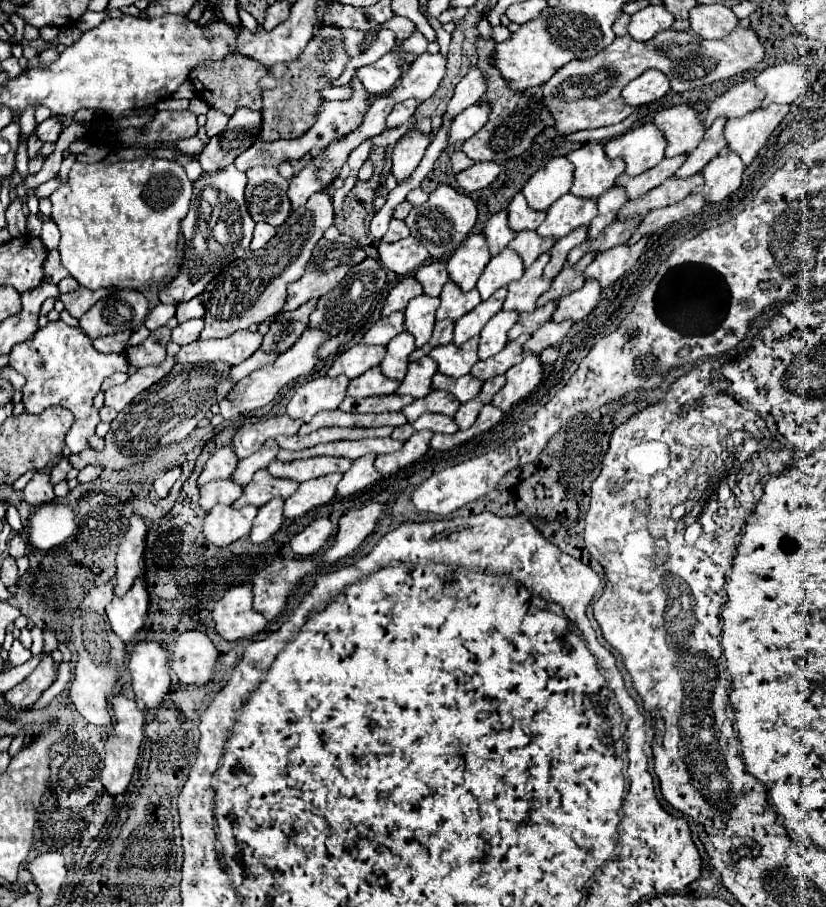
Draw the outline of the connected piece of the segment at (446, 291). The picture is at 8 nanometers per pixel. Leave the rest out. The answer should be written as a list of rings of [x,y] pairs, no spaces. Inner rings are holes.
[[[448,281],[440,293],[440,307],[436,311],[436,319],[438,321],[444,321],[444,319],[458,321],[462,315],[470,313],[480,301],[482,299],[476,289],[462,293],[452,281]]]

